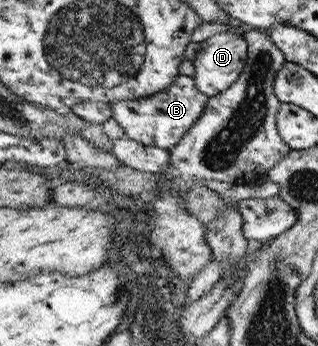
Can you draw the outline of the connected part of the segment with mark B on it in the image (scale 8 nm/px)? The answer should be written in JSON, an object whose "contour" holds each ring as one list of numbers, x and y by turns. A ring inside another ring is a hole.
{"contour":[[180,74,167,90,136,100,110,102,110,108,113,112,112,118,124,129,128,138,134,139,145,148,158,147,169,150,198,122,209,99,209,96,199,91,194,77]]}

